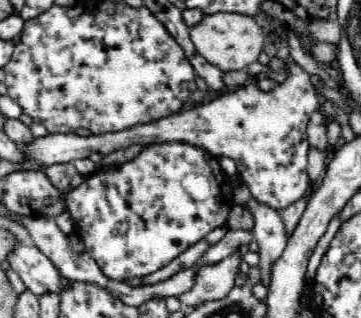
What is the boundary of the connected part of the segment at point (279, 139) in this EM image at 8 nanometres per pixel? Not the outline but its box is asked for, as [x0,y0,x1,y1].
[19,54,320,212]

